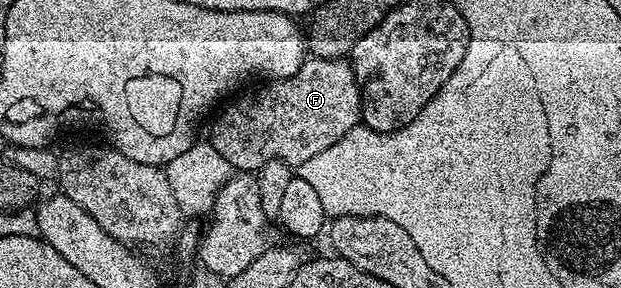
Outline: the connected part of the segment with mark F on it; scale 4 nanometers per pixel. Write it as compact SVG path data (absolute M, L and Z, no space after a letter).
M311 57L304 61L296 75L289 79L266 82L263 87L251 91L229 104L216 119L209 143L221 157L238 172L256 172L265 163L283 161L292 167L304 165L313 155L329 151L333 143L341 140L360 124L363 116L361 91L353 75L353 67L347 59L321 59Z

